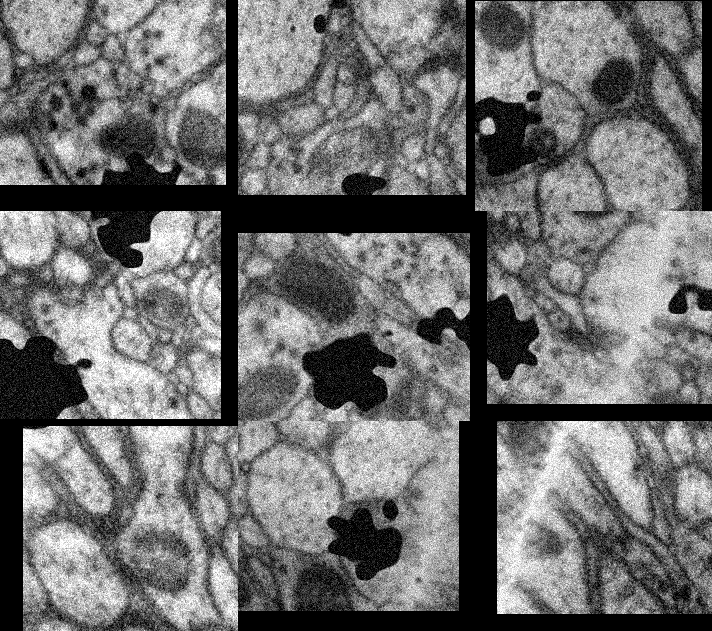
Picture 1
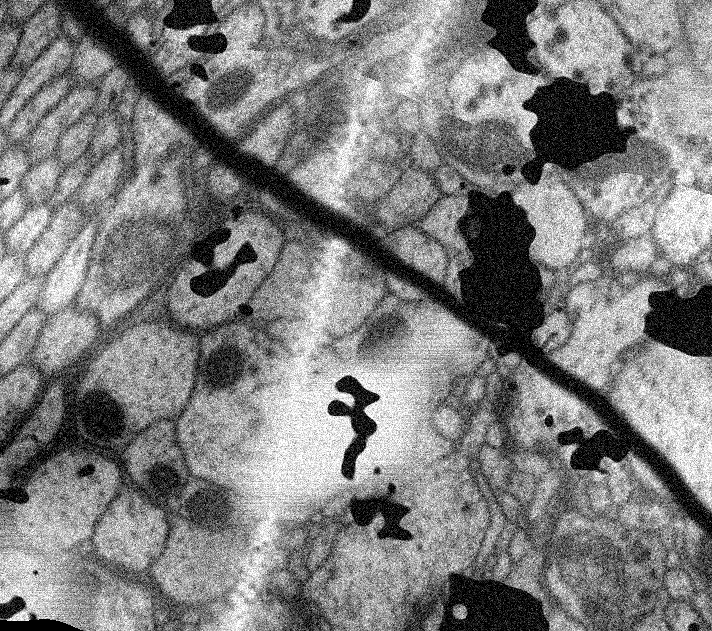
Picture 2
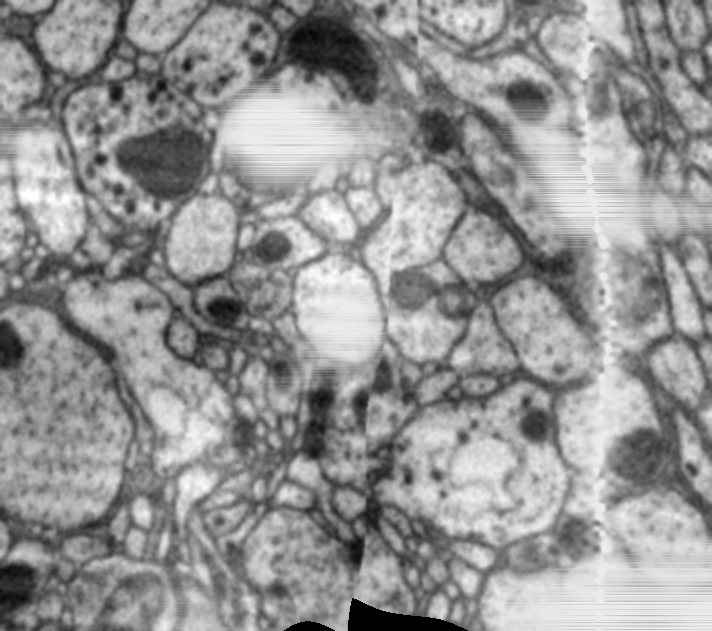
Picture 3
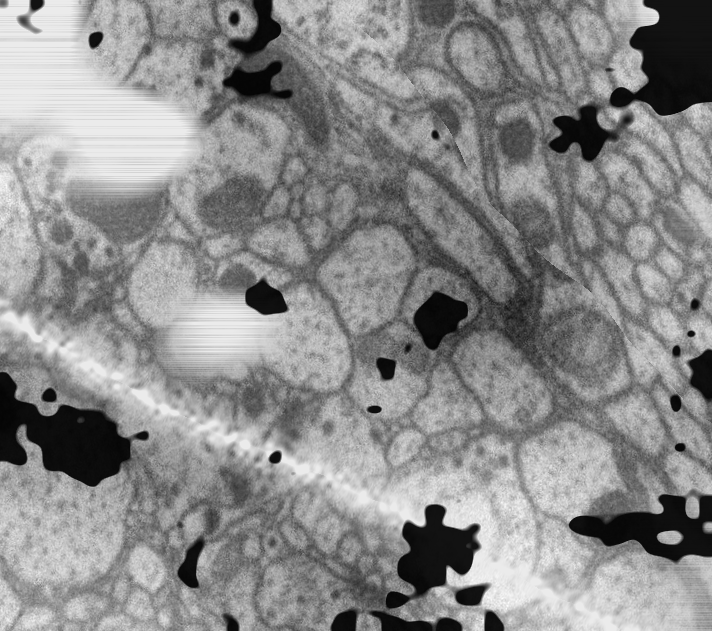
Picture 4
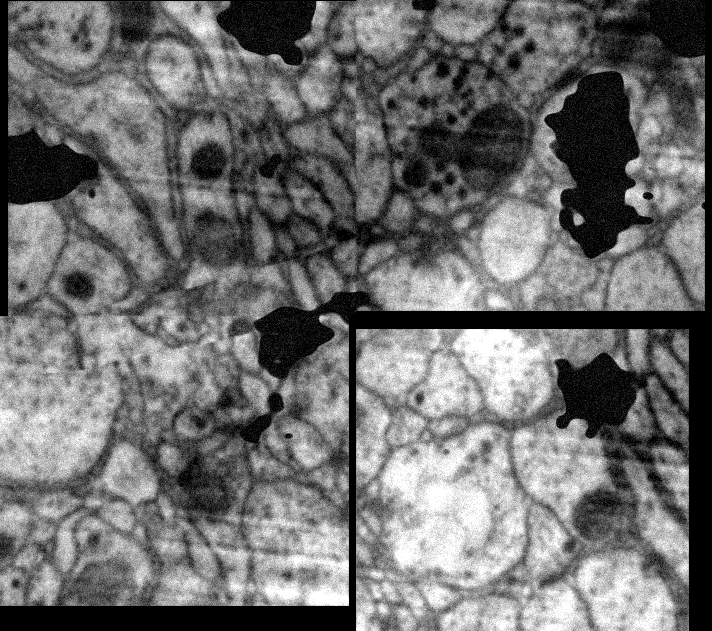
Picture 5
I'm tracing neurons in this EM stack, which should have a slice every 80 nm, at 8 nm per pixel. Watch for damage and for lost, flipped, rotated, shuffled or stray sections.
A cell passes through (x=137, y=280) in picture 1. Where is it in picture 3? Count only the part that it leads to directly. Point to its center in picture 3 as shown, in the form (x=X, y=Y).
(x=216, y=301)

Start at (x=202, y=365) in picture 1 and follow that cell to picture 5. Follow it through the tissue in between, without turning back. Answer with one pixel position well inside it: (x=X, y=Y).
(x=244, y=348)

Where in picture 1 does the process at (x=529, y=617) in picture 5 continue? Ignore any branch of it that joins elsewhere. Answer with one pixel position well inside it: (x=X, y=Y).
(x=572, y=199)

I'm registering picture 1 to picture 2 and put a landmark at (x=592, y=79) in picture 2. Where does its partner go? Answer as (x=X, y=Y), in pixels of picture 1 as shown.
(x=172, y=62)

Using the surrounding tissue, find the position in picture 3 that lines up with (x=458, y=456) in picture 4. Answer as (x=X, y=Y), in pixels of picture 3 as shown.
(x=488, y=399)

